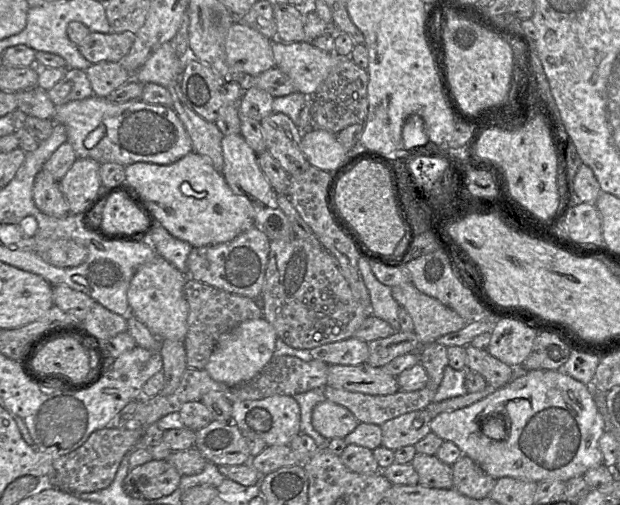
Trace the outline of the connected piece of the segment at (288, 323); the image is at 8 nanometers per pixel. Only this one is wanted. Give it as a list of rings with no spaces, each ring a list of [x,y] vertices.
[[[296,236],[295,239],[276,239],[270,242],[261,296],[263,318],[274,327],[278,338],[297,349],[310,350],[353,337],[367,317],[366,309],[354,296],[337,260],[324,248],[316,248]]]

